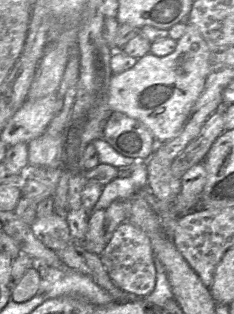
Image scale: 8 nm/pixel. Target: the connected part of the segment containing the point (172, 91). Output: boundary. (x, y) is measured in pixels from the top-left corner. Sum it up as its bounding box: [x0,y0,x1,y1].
[109,23,210,144]

